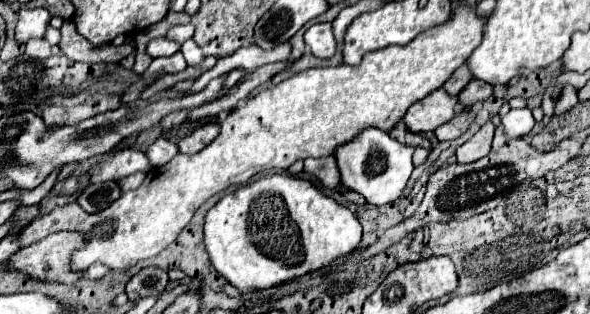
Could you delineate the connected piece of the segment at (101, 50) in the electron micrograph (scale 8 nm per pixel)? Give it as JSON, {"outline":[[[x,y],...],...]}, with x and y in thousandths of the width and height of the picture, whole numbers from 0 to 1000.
{"outline":[[[110,64],[103,83],[103,134],[100,134],[103,166],[127,191],[127,197],[205,197],[208,185],[225,172],[225,140],[205,140],[205,146],[192,146],[192,140],[171,140],[171,146],[158,146],[147,121],[141,121],[127,76],[120,64]]]}

